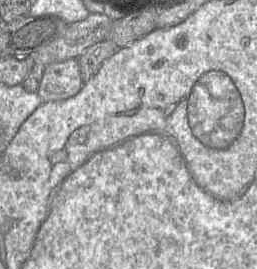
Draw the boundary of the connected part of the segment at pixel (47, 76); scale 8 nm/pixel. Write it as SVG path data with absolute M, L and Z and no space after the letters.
M73 58L47 65L37 93L42 103L61 101L75 96L83 84L79 62Z

